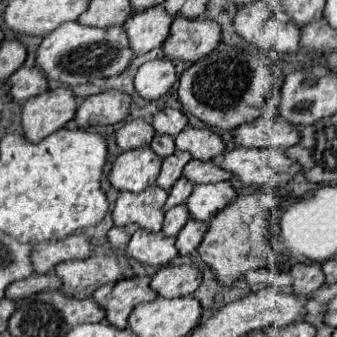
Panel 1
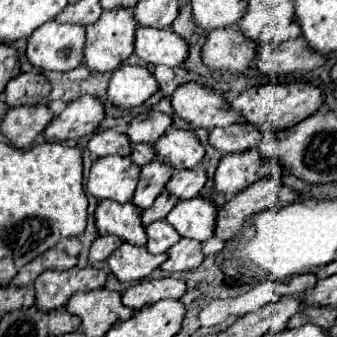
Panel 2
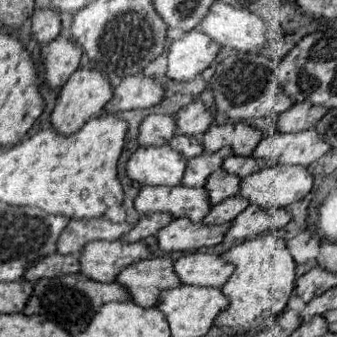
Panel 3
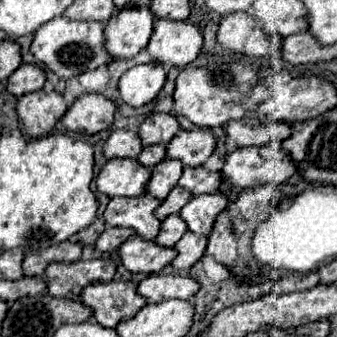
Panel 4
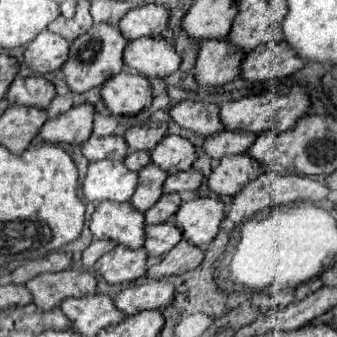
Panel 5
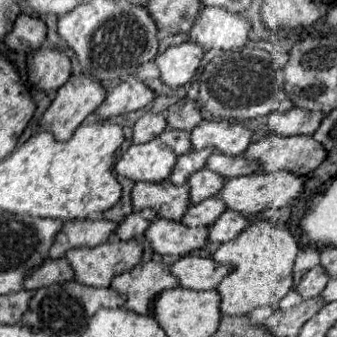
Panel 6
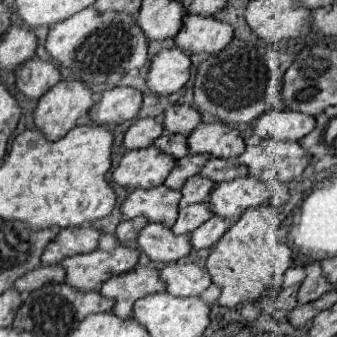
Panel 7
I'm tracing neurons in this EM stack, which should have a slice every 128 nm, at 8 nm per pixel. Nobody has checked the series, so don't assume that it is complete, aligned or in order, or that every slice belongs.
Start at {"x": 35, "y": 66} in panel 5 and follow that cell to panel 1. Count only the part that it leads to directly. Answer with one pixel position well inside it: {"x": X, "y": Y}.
{"x": 77, "y": 54}

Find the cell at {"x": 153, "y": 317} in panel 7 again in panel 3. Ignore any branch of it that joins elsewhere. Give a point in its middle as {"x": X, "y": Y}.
{"x": 191, "y": 311}

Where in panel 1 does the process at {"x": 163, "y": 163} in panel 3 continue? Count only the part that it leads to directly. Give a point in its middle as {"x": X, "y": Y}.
{"x": 138, "y": 169}

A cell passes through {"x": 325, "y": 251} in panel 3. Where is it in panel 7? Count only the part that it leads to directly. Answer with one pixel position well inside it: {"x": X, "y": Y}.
{"x": 335, "y": 267}

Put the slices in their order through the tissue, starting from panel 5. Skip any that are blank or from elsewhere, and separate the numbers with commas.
5, 2, 4, 1, 7, 6, 3

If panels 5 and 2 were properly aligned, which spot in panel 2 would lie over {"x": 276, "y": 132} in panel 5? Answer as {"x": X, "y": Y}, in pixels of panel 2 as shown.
{"x": 277, "y": 132}

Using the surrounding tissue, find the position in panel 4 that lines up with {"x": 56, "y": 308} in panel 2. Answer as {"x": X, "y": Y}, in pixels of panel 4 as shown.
{"x": 58, "y": 303}

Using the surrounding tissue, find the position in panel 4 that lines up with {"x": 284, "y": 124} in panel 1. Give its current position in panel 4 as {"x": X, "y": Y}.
{"x": 287, "y": 117}

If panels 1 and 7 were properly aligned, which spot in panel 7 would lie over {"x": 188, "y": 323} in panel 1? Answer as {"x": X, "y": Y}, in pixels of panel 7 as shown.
{"x": 187, "y": 327}

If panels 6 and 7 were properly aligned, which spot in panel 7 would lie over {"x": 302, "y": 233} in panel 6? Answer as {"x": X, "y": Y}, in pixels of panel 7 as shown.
{"x": 303, "y": 235}

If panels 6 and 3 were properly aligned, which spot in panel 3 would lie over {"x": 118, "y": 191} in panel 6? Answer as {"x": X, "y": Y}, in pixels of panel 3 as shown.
{"x": 116, "y": 197}

